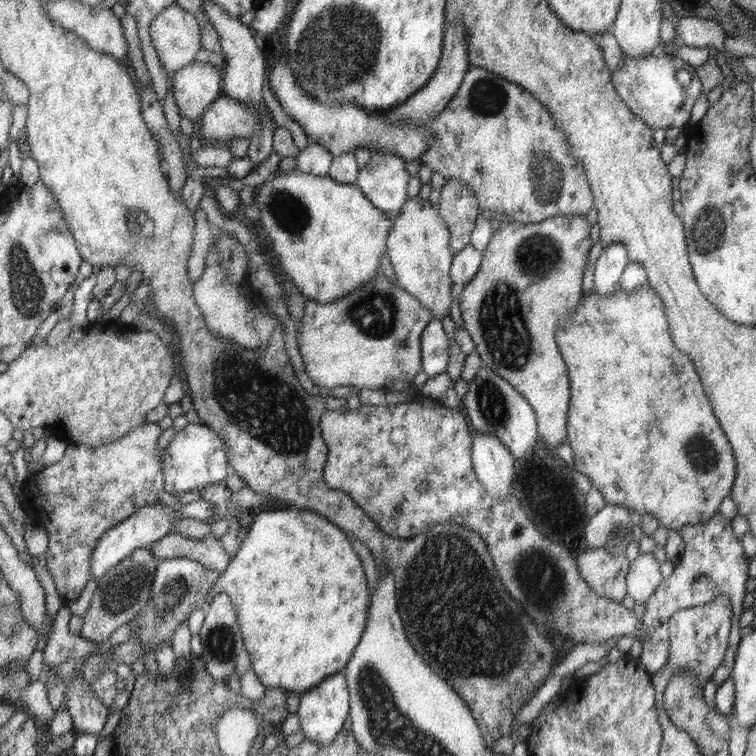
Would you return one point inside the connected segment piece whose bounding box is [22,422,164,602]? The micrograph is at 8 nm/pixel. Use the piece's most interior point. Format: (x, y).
(77, 499)

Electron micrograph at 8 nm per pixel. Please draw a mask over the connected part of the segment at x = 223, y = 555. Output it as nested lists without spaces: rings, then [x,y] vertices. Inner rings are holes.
[[[171,532],[150,544],[148,549],[154,552],[157,559],[190,558],[220,574],[228,569],[231,562],[231,556],[222,546],[221,539],[212,534],[196,540]]]

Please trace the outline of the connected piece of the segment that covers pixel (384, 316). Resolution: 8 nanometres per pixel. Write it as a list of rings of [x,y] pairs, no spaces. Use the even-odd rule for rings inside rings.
[[[381,268],[379,276],[370,285],[360,287],[355,293],[336,302],[319,304],[308,300],[304,311],[296,340],[304,359],[305,371],[320,388],[331,390],[335,386],[351,386],[355,391],[361,388],[381,388],[388,391],[398,380],[412,385],[416,374],[423,370],[422,336],[434,320],[433,313],[418,298],[404,290],[404,287],[390,282]]]

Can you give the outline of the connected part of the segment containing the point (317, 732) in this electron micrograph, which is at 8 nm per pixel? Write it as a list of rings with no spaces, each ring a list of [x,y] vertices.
[[[343,672],[325,678],[314,689],[299,695],[299,707],[296,714],[300,721],[300,732],[305,738],[318,745],[328,745],[342,732],[344,722],[351,712],[351,696],[347,687],[346,675]]]

